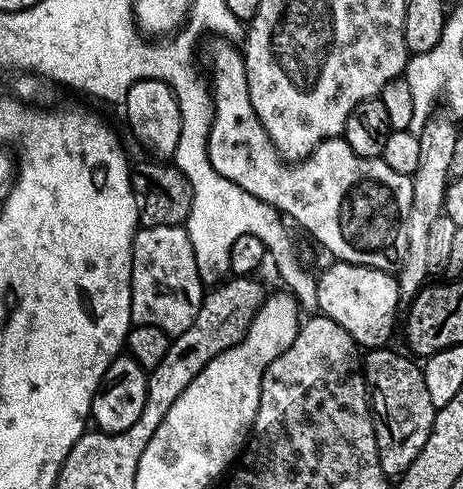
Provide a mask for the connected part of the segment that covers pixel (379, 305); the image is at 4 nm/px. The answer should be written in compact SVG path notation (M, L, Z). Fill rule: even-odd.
M334 261L331 264L323 275L317 276L318 311L336 321L336 325L348 329L359 348L377 349L387 346L394 335L394 322L400 319L397 278L389 271L355 263Z

